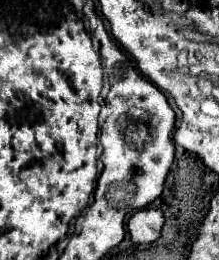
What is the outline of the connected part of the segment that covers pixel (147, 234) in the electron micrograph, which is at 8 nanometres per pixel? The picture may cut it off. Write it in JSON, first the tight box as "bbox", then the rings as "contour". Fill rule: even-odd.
{"bbox":[129,209,163,243],"contour":[[[139,209],[129,217],[129,235],[133,243],[153,243],[161,235],[163,227],[163,213],[159,209]]]}

